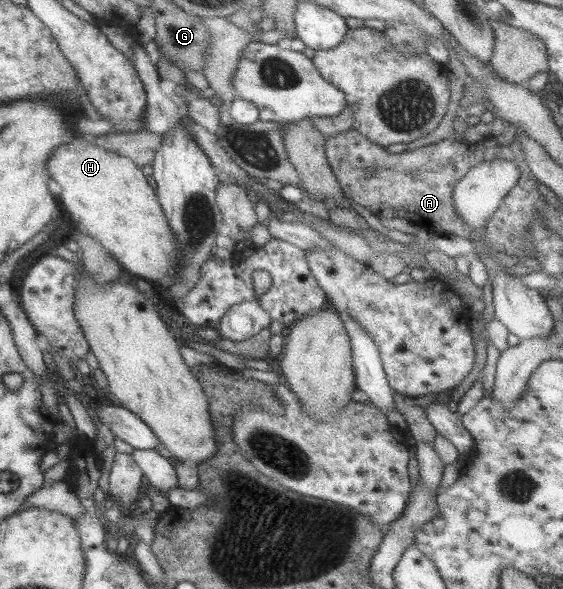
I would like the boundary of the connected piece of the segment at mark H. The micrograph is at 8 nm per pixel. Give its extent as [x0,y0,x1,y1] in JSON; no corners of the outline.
[46,136,178,287]

